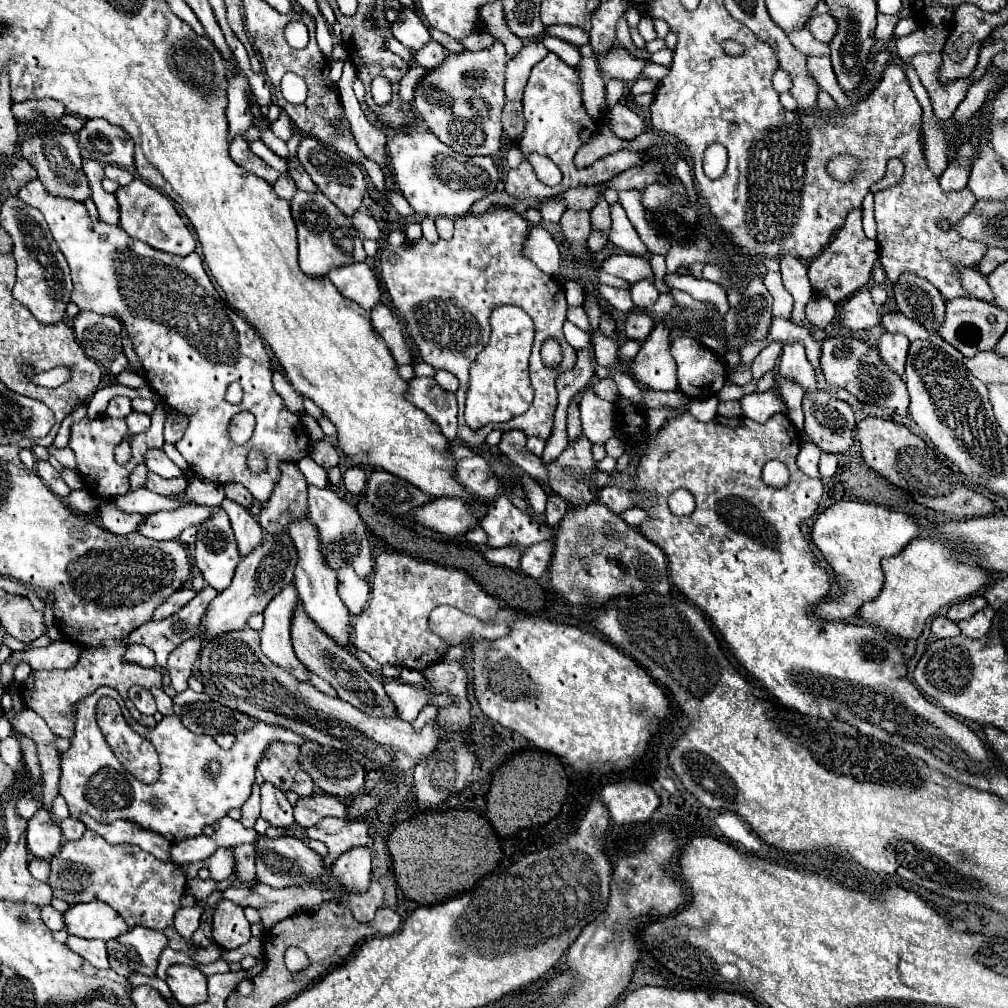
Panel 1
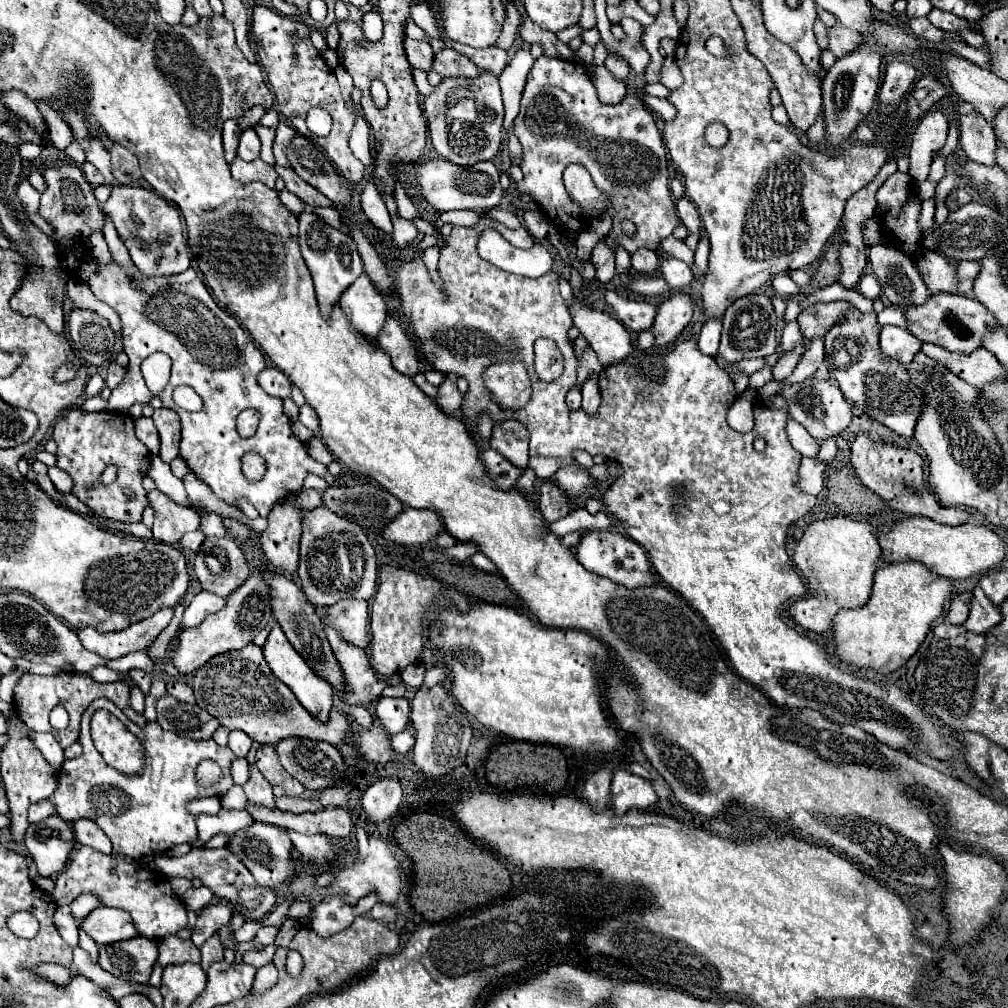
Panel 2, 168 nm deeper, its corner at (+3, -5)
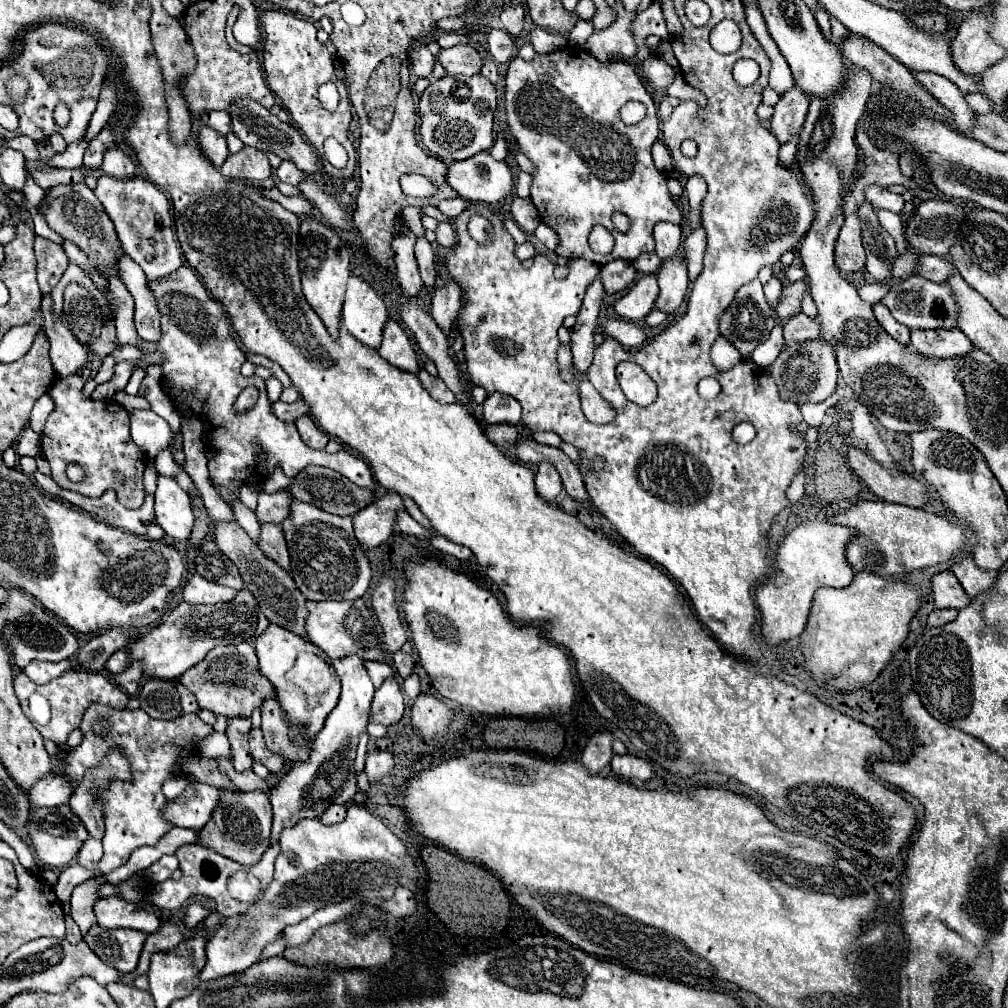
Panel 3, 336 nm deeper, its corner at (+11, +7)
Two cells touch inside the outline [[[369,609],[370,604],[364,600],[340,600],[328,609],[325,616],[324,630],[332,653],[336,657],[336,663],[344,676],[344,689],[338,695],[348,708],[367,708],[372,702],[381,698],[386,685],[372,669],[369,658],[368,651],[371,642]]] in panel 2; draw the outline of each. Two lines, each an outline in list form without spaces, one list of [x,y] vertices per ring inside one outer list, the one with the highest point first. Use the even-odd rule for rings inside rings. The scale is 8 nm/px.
[[[340,600],[328,609],[324,624],[334,628],[345,643],[368,652],[371,642],[369,609],[370,604],[364,600]]]
[[[325,624],[324,630],[336,663],[344,676],[344,689],[338,693],[340,700],[343,700],[348,708],[367,708],[381,698],[386,685],[372,669],[369,653],[345,643],[329,625]]]

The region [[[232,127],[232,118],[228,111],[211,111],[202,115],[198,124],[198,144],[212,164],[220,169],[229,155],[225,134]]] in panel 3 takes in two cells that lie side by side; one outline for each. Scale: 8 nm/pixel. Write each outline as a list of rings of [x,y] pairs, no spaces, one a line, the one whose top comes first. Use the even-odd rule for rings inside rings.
[[[211,111],[202,115],[201,123],[207,124],[219,134],[228,134],[232,127],[232,118],[229,116],[228,111]]]
[[[198,124],[196,131],[198,144],[202,152],[216,168],[220,169],[229,155],[225,135],[219,134],[218,131],[207,126],[207,124]]]

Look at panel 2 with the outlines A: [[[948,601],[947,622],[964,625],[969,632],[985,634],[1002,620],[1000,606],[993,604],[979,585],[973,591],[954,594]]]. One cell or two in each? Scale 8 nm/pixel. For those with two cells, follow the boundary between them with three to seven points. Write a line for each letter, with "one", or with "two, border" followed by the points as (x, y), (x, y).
A: two, border (972, 591), (969, 613), (963, 624)

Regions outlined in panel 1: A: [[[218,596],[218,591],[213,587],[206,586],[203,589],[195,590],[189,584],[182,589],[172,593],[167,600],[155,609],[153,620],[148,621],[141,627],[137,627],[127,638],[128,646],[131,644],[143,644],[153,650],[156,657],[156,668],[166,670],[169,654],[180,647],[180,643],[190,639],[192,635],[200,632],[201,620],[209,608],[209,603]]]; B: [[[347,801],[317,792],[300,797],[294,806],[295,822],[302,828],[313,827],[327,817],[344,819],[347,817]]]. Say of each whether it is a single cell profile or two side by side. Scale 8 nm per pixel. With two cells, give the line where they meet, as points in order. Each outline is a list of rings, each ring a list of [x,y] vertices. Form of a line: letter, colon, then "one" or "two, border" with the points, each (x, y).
A: two, border (198, 590), (194, 597), (175, 612), (164, 618), (153, 620)
B: one

